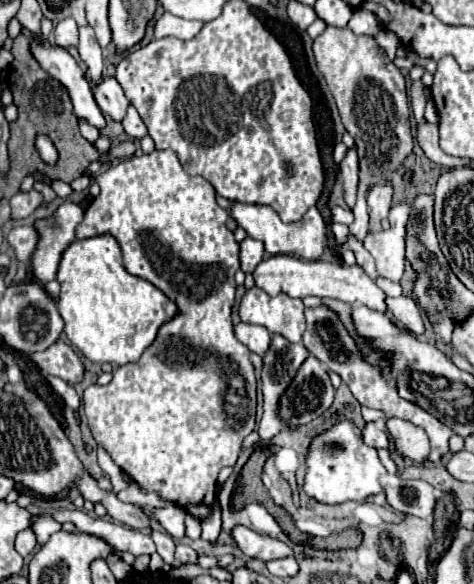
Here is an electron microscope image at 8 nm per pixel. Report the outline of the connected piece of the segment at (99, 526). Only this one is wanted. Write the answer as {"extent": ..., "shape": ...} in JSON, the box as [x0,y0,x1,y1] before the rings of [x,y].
{"extent":[52,511,156,557],"shape":[[[58,511],[58,513],[52,513],[52,515],[60,523],[66,523],[66,521],[74,523],[80,533],[88,533],[88,535],[100,537],[102,541],[108,541],[118,551],[128,551],[136,557],[144,555],[144,553],[150,555],[150,553],[156,551],[156,545],[154,545],[152,537],[144,531],[126,529],[122,525],[102,521],[100,517],[90,517],[84,511]]]}

